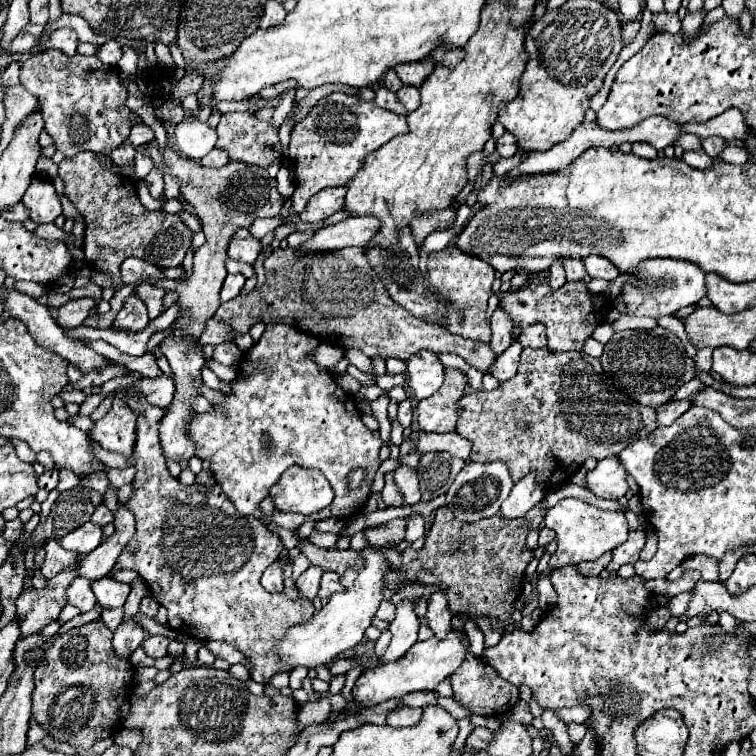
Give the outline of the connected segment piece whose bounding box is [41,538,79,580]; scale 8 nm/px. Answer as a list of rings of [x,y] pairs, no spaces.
[[[55,538],[45,544],[45,550],[47,550],[47,554],[45,554],[45,562],[41,564],[41,574],[47,580],[53,578],[55,574],[59,574],[61,570],[65,570],[75,560],[75,556],[79,556],[75,552],[63,550],[59,546],[59,540],[55,540]]]

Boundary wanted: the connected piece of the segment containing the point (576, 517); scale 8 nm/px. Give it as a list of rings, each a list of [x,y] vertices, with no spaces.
[[[563,498],[553,508],[549,508],[545,514],[545,526],[557,534],[557,552],[551,554],[549,570],[599,558],[601,554],[625,542],[629,530],[623,512],[605,512],[577,498]]]

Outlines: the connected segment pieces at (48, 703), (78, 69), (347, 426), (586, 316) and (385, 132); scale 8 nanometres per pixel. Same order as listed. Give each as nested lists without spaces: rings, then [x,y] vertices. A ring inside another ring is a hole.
[[[93,620],[79,628],[71,628],[55,638],[49,650],[43,654],[35,670],[35,690],[33,690],[33,718],[59,742],[67,742],[77,750],[89,750],[97,740],[111,738],[119,726],[119,710],[129,698],[129,686],[133,678],[133,666],[129,658],[119,658],[111,646],[113,632],[101,622]]]
[[[59,50],[33,54],[21,66],[21,84],[33,96],[37,96],[41,104],[41,114],[45,120],[45,130],[55,138],[57,150],[61,150],[65,156],[75,156],[77,152],[83,152],[83,150],[89,150],[95,154],[99,152],[111,154],[113,148],[117,148],[123,140],[127,140],[131,130],[129,122],[133,118],[133,112],[125,106],[127,88],[121,82],[119,70],[105,66],[97,56],[81,56],[81,54],[65,56]]]
[[[267,324],[263,336],[259,342],[255,342],[241,358],[239,368],[237,368],[237,378],[231,380],[231,392],[225,394],[223,404],[215,404],[211,412],[195,414],[191,422],[187,424],[187,436],[195,444],[195,456],[199,460],[209,460],[211,466],[209,470],[215,476],[215,482],[223,488],[225,496],[235,504],[241,516],[253,516],[259,518],[263,524],[275,522],[281,528],[287,530],[297,530],[303,522],[307,520],[325,520],[331,516],[343,516],[351,514],[355,516],[357,512],[363,510],[369,494],[371,494],[371,482],[373,476],[381,464],[379,460],[379,450],[382,442],[379,432],[371,432],[363,422],[361,414],[353,402],[353,396],[343,392],[335,376],[327,372],[327,368],[321,368],[311,356],[315,348],[321,342],[309,334],[303,334],[291,326],[285,324]],[[303,464],[305,468],[319,468],[323,476],[331,482],[331,488],[335,492],[333,502],[323,508],[317,514],[285,514],[285,512],[275,512],[271,516],[263,514],[259,504],[267,496],[269,488],[279,480],[285,468]],[[363,466],[367,476],[365,482],[359,488],[349,488],[349,474],[353,468]]]
[[[567,282],[559,290],[551,292],[547,284],[529,284],[517,292],[507,292],[501,298],[503,310],[511,316],[513,324],[525,328],[535,322],[543,322],[547,328],[547,348],[555,352],[581,350],[585,338],[589,338],[607,316],[607,300],[599,294],[591,294],[585,290],[583,282]]]
[[[335,92],[311,110],[311,114],[291,130],[289,156],[295,164],[297,188],[291,196],[293,212],[301,212],[307,200],[323,188],[345,186],[363,168],[365,156],[381,148],[391,138],[407,134],[405,116],[397,116],[391,110],[375,106],[375,102],[365,102],[357,96],[347,96]]]

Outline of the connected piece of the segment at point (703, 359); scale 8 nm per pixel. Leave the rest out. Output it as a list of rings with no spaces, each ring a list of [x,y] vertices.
[[[705,348],[705,350],[697,350],[697,356],[695,356],[695,362],[697,362],[697,368],[701,372],[711,372],[711,348]]]

